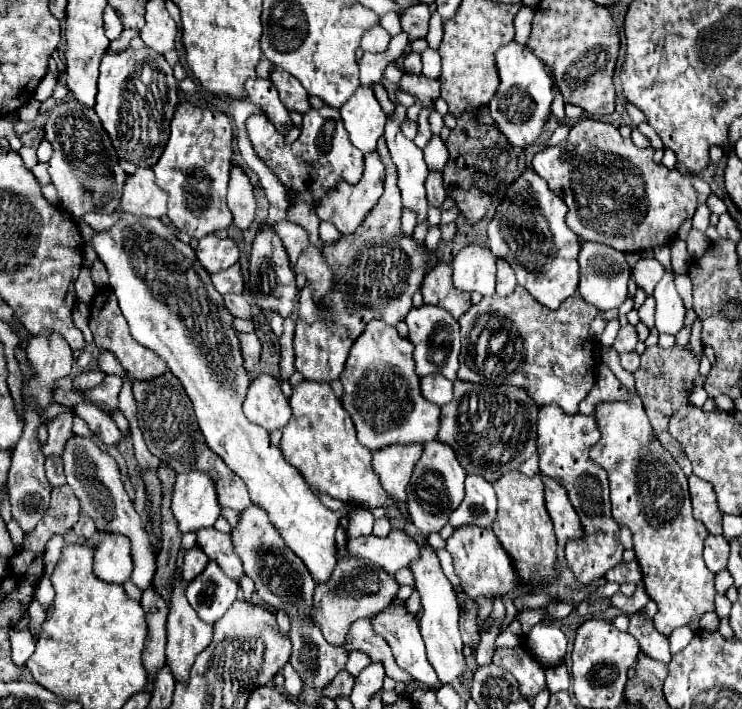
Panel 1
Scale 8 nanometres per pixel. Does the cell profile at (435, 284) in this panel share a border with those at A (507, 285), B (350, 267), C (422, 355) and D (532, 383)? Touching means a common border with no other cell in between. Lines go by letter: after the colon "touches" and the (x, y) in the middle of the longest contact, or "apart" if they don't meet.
A: apart
B: touches (422, 281)
C: touches (444, 309)
D: touches (464, 312)

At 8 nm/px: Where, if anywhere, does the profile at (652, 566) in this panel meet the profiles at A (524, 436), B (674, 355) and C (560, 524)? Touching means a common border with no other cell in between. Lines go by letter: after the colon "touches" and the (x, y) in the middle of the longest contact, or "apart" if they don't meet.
A: apart
B: touches (658, 439)
C: apart

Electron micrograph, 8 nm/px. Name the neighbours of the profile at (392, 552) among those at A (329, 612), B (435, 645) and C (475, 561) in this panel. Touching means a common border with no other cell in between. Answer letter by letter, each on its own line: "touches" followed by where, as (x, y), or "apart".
A: touches (371, 562)
B: touches (417, 555)
C: apart

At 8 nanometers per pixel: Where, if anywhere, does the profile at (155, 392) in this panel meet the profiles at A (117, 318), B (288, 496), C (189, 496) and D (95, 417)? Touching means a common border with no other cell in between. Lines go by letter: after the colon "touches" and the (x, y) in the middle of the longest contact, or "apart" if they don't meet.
A: touches (152, 378)
B: touches (204, 436)
C: touches (211, 476)
D: apart

